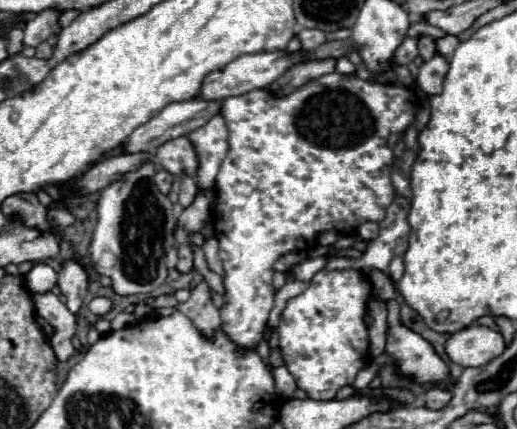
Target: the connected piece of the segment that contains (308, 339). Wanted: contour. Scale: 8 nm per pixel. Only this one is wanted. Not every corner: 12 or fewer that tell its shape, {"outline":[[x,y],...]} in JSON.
{"outline":[[321,269],[287,301],[279,347],[297,387],[335,399],[371,361],[371,289]]}

